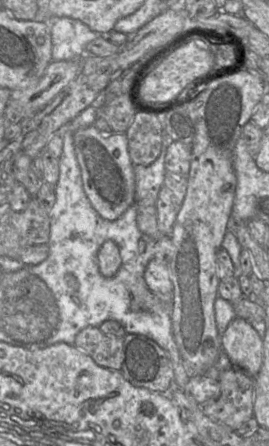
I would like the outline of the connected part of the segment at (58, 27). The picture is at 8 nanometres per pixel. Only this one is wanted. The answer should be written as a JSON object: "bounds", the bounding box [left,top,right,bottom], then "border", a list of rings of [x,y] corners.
{"bounds":[49,17,100,61],"border":[[[70,17],[51,18],[49,26],[53,61],[79,59],[86,53],[87,44],[100,35]]]}

